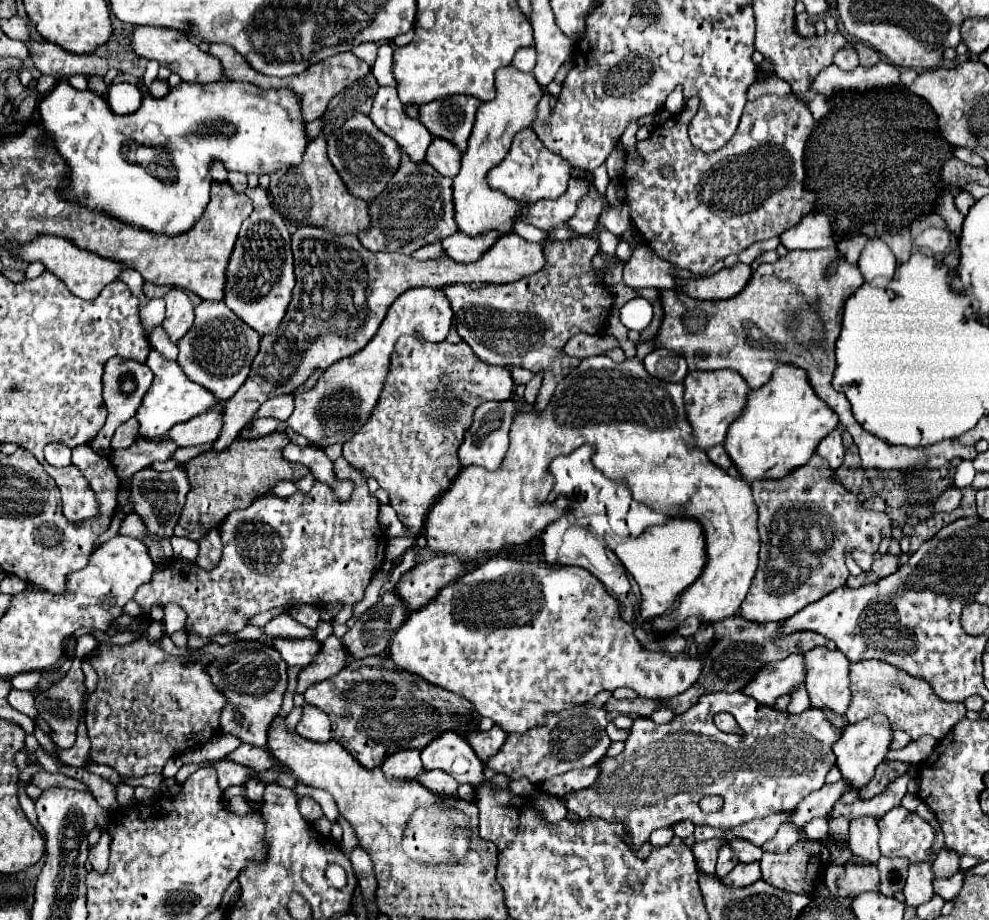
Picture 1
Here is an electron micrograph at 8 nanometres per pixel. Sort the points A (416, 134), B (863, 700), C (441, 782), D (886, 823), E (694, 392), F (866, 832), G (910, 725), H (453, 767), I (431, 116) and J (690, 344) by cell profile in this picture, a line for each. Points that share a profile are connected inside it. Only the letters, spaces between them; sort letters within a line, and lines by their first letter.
A
B G
C
D
E
F
H
I
J

